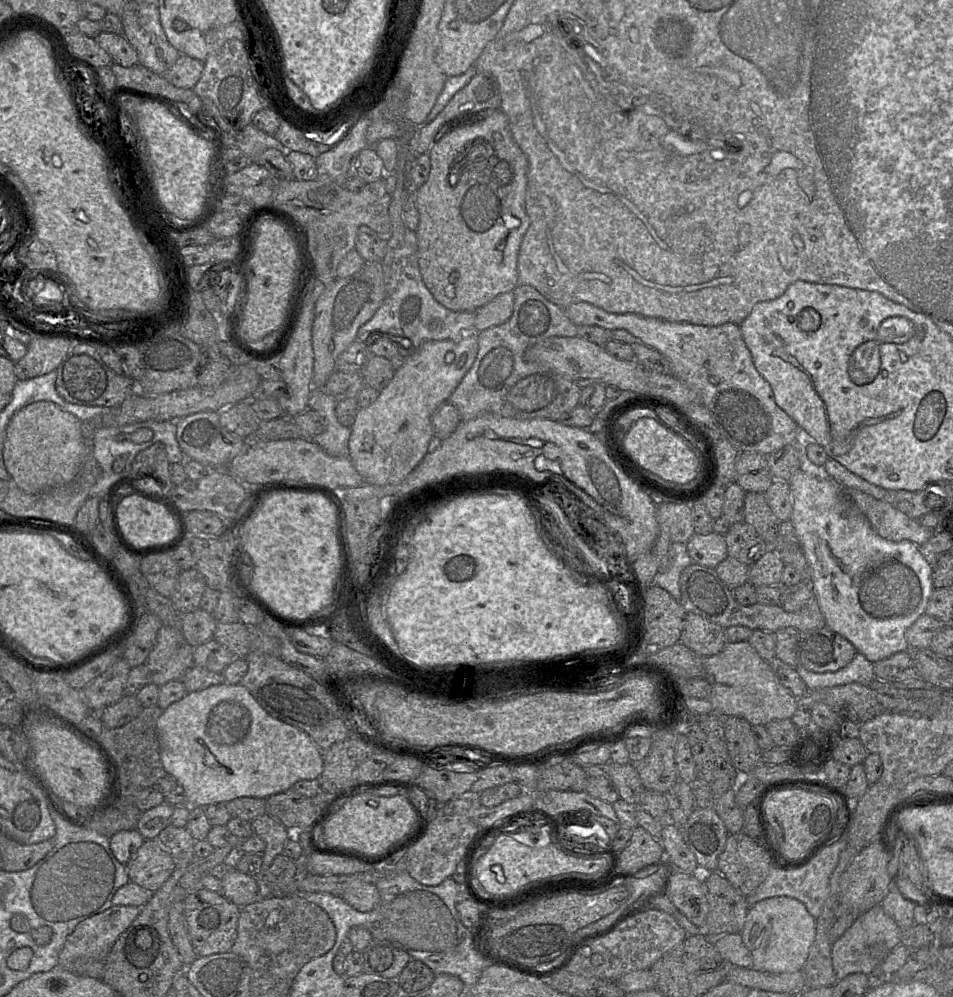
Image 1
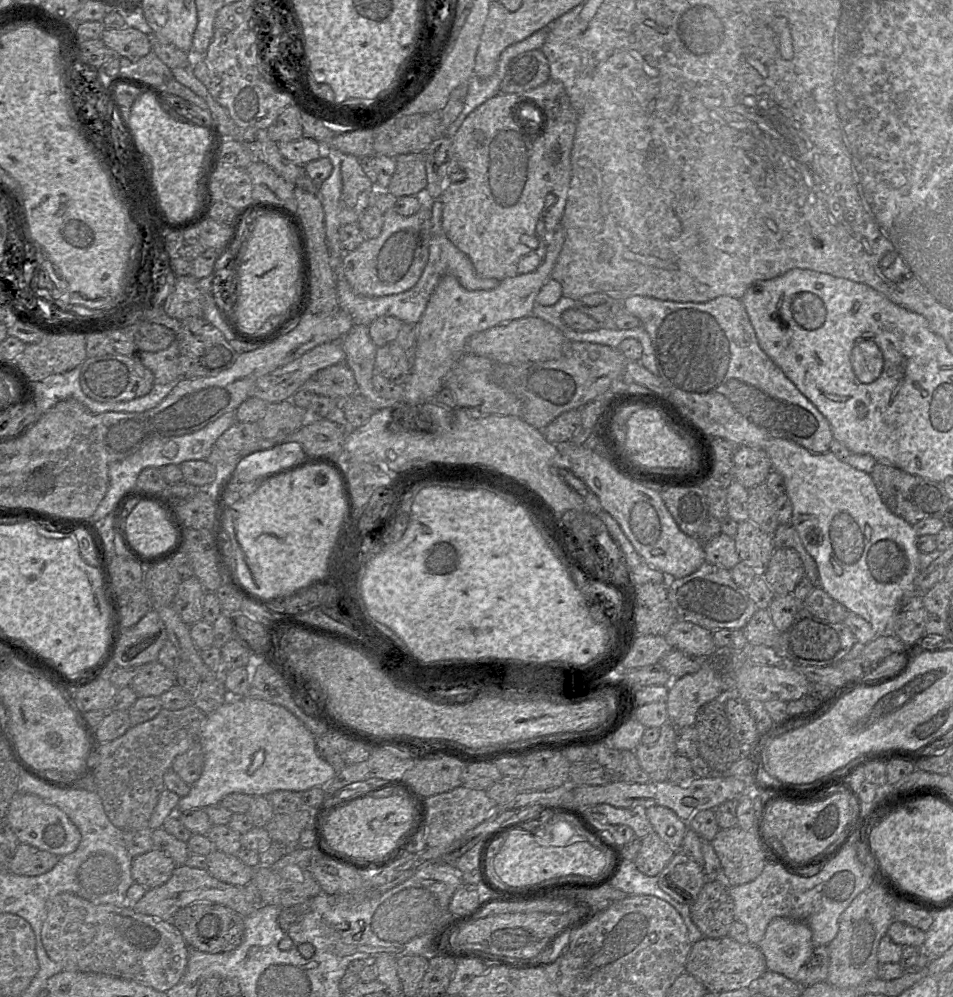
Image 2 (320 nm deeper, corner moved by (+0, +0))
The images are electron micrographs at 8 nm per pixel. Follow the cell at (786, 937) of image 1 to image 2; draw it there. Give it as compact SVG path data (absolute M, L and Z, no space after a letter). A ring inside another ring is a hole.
M775 917L769 922L758 948L765 957L768 971L779 973L797 981L800 969L811 957L814 950L812 931L803 922L785 917Z

